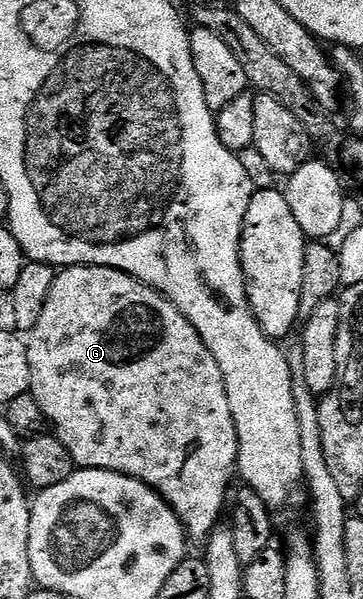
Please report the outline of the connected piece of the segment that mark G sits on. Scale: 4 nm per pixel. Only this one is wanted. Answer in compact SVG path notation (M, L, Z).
M67 266L58 273L55 284L51 284L51 292L47 296L47 305L43 307L43 312L39 316L39 324L35 324L35 328L28 331L27 345L31 364L29 389L35 400L39 400L39 408L43 408L43 416L49 422L52 433L61 441L63 448L71 452L74 463L86 470L110 470L129 474L132 478L147 483L171 507L175 516L179 516L190 539L208 539L226 513L227 499L231 494L229 485L232 484L233 478L235 482L237 429L235 416L231 416L231 404L227 400L223 372L219 372L215 356L211 356L199 332L175 309L173 303L164 298L158 290L152 290L150 286L143 284L138 278L131 277L130 274L124 274L122 270L112 270L106 266Z

